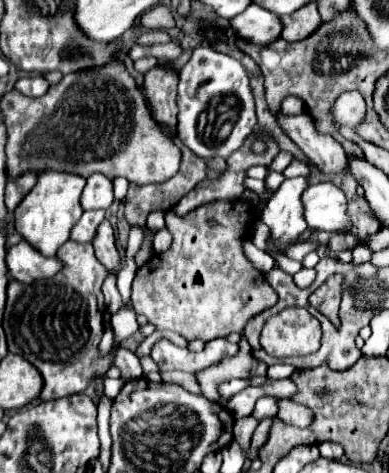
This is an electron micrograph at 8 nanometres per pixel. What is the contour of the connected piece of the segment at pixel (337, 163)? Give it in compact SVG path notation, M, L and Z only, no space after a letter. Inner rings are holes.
M309 114L285 118L277 116L283 132L303 150L309 164L315 166L321 174L345 174L347 156L343 146L333 138L319 134Z

